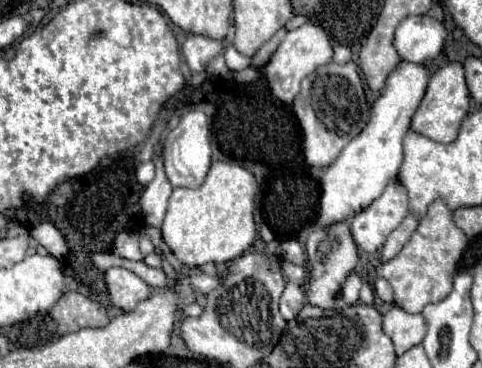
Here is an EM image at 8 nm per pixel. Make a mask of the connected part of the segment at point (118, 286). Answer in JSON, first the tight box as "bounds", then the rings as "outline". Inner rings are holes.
{"bounds":[105,268,151,312],"outline":[[[109,268],[105,272],[105,282],[111,302],[125,312],[135,310],[141,300],[151,296],[149,284],[145,284],[139,276],[125,268]]]}

